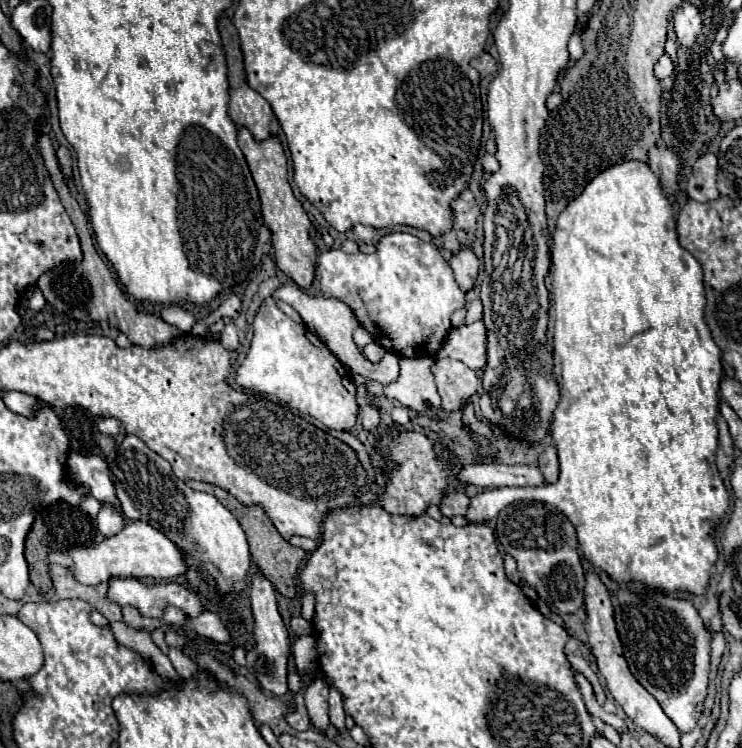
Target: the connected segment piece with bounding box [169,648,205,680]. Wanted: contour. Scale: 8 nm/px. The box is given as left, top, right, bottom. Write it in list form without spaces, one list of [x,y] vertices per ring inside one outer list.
[[[171,648],[171,650],[169,650],[169,660],[171,660],[171,664],[175,666],[175,670],[179,672],[179,676],[181,676],[183,680],[191,680],[195,674],[205,672],[205,670],[199,668],[193,660],[189,660],[187,656],[183,656],[183,652],[177,650],[177,648]]]

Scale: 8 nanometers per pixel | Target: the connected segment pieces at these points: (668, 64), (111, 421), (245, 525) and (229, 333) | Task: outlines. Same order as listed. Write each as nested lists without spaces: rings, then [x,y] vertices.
[[[663,54],[663,56],[659,58],[659,62],[655,64],[655,76],[657,76],[659,80],[665,80],[665,78],[669,78],[669,76],[673,74],[673,70],[675,70],[675,66],[673,66],[673,60],[671,60],[667,54]]]
[[[103,418],[103,420],[99,422],[99,430],[101,430],[103,434],[117,436],[117,434],[123,430],[123,426],[121,426],[121,420],[117,420],[117,418]]]
[[[189,480],[187,486],[193,488],[193,490],[203,490],[203,492],[207,492],[207,494],[213,494],[217,500],[221,500],[221,504],[225,504],[225,508],[229,508],[229,510],[237,516],[243,532],[247,534],[247,542],[249,542],[249,548],[251,548],[251,556],[253,556],[253,560],[257,562],[257,566],[265,572],[265,576],[269,576],[269,580],[273,580],[277,592],[281,592],[281,594],[287,596],[287,598],[293,598],[293,596],[297,594],[295,578],[297,578],[297,572],[299,572],[299,568],[303,566],[307,554],[305,554],[301,548],[295,548],[295,546],[291,546],[287,540],[283,540],[283,538],[279,536],[279,532],[275,530],[275,526],[271,524],[271,520],[265,516],[265,512],[263,512],[261,508],[257,508],[257,506],[253,506],[253,508],[243,506],[243,504],[237,502],[231,494],[227,494],[225,490],[221,490],[219,486],[213,486],[213,484]]]
[[[233,322],[227,324],[227,326],[223,328],[219,342],[221,342],[227,350],[237,350],[237,346],[239,346],[239,338],[237,338],[237,328],[235,328]]]

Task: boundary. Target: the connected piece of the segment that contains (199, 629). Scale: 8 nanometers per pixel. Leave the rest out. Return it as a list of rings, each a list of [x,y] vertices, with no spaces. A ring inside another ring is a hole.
[[[203,612],[197,620],[187,620],[185,624],[187,624],[187,628],[191,628],[191,630],[195,630],[197,634],[207,636],[207,638],[211,638],[211,640],[215,640],[215,642],[239,644],[239,642],[231,636],[229,628],[225,626],[225,622],[221,620],[221,616],[219,616],[217,612]]]

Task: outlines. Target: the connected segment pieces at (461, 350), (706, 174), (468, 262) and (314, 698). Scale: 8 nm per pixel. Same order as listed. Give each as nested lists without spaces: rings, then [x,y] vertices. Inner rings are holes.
[[[477,320],[471,326],[461,326],[449,334],[437,356],[461,360],[471,370],[483,372],[487,366],[487,332],[483,320]]]
[[[703,154],[693,164],[693,174],[687,180],[685,192],[691,200],[697,202],[709,202],[719,198],[717,192],[717,156],[715,154]]]
[[[465,248],[457,254],[453,254],[451,258],[451,270],[453,270],[453,276],[459,284],[459,288],[463,292],[469,292],[475,282],[477,282],[477,274],[479,274],[479,260],[477,256],[473,254],[471,248]]]
[[[315,678],[313,684],[305,690],[305,706],[311,716],[311,722],[317,726],[317,730],[325,732],[329,726],[329,690],[325,688],[325,682],[321,678]]]

